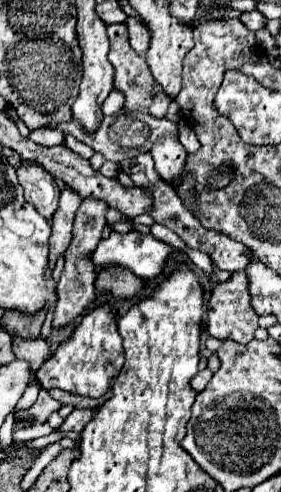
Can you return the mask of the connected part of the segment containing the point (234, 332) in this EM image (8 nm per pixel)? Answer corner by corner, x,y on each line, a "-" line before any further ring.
238,270
228,282
222,282
212,290
208,302
208,334
218,340
236,340
248,344
252,338
240,340
240,320
242,316
256,314
250,306
246,272

